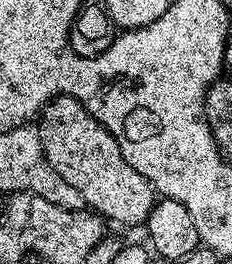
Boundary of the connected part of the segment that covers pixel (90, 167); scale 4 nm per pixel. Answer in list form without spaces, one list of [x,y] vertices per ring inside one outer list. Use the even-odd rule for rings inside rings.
[[[54,97],[40,110],[39,121],[42,151],[50,167],[54,167],[70,187],[77,189],[89,210],[120,225],[143,226],[147,222],[158,200],[156,190],[145,177],[134,171],[134,167],[130,167],[130,163],[126,163],[114,135],[86,111],[81,101],[73,97]]]

